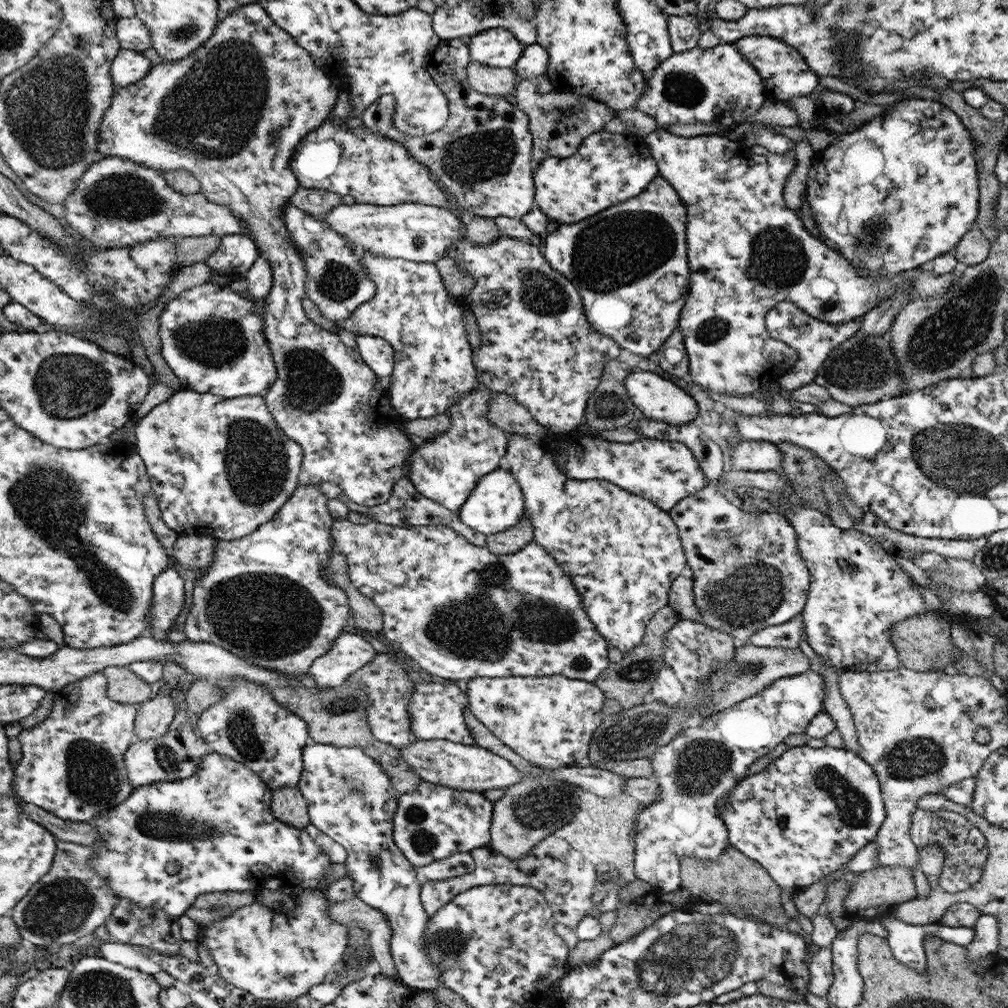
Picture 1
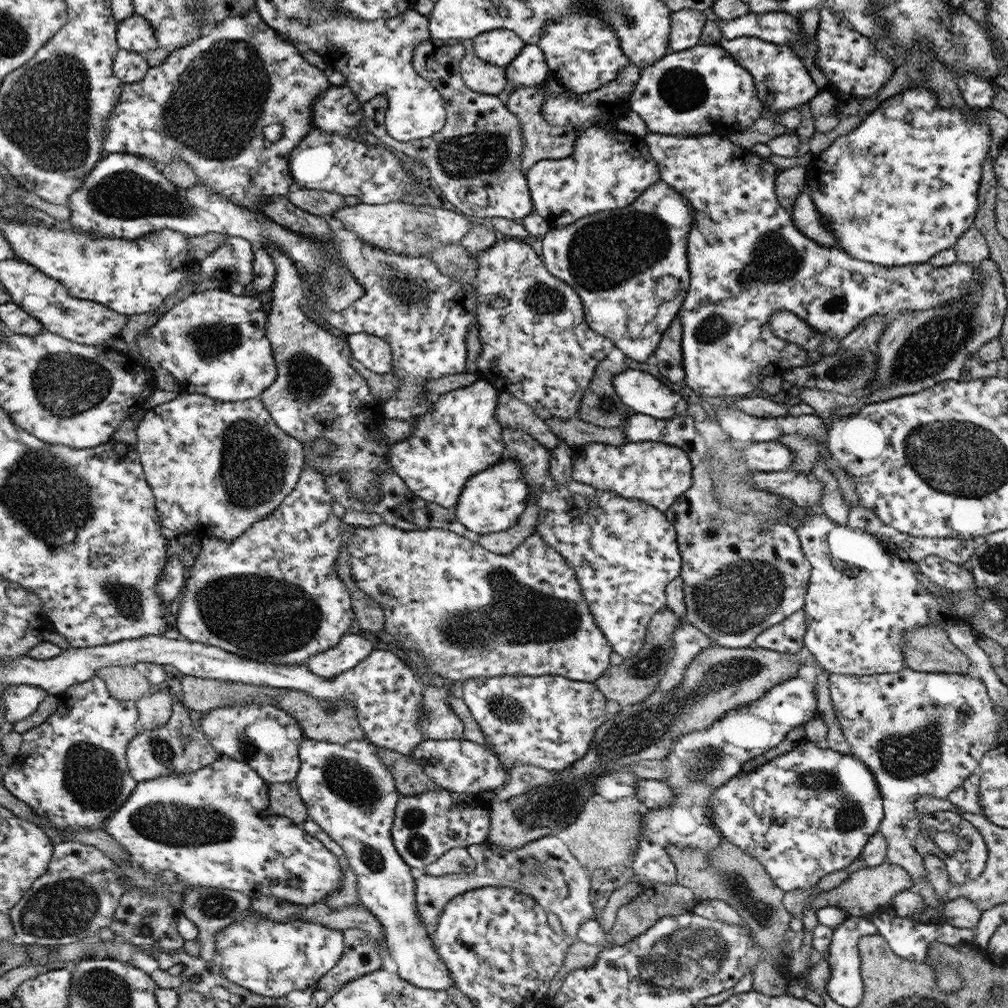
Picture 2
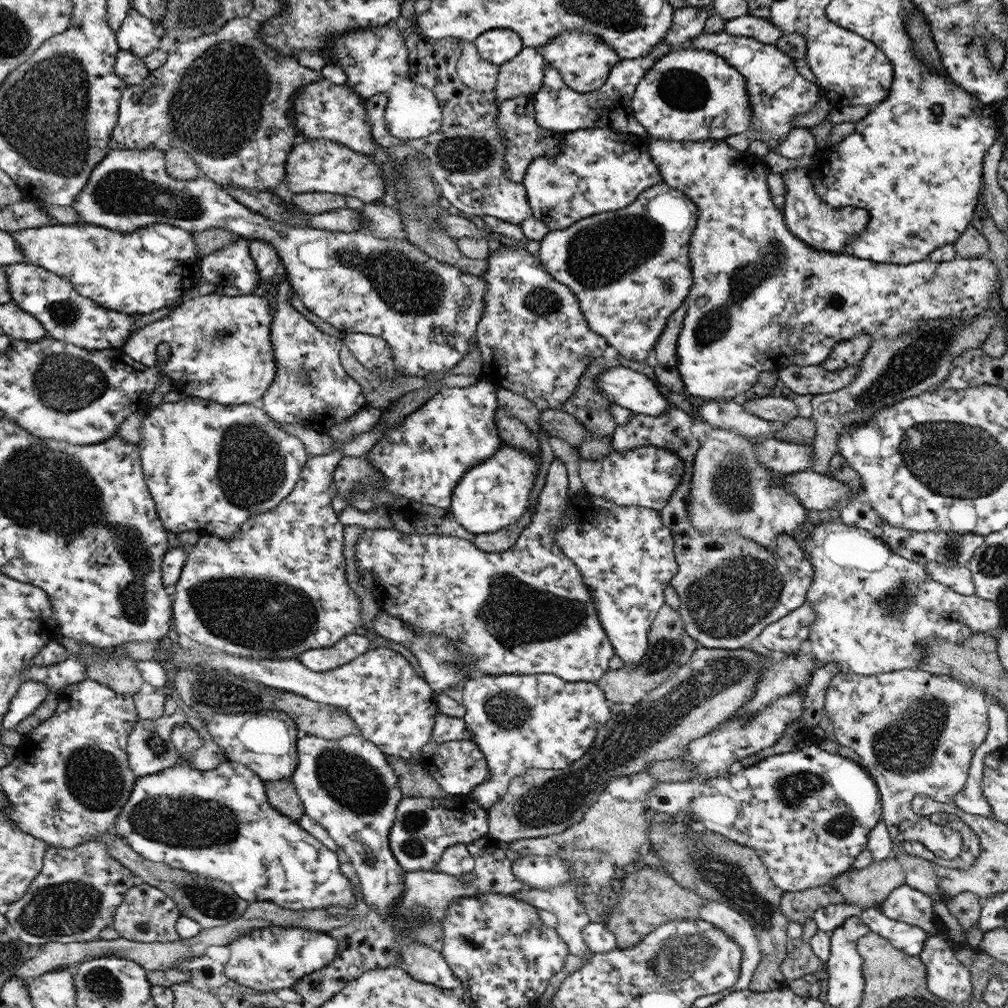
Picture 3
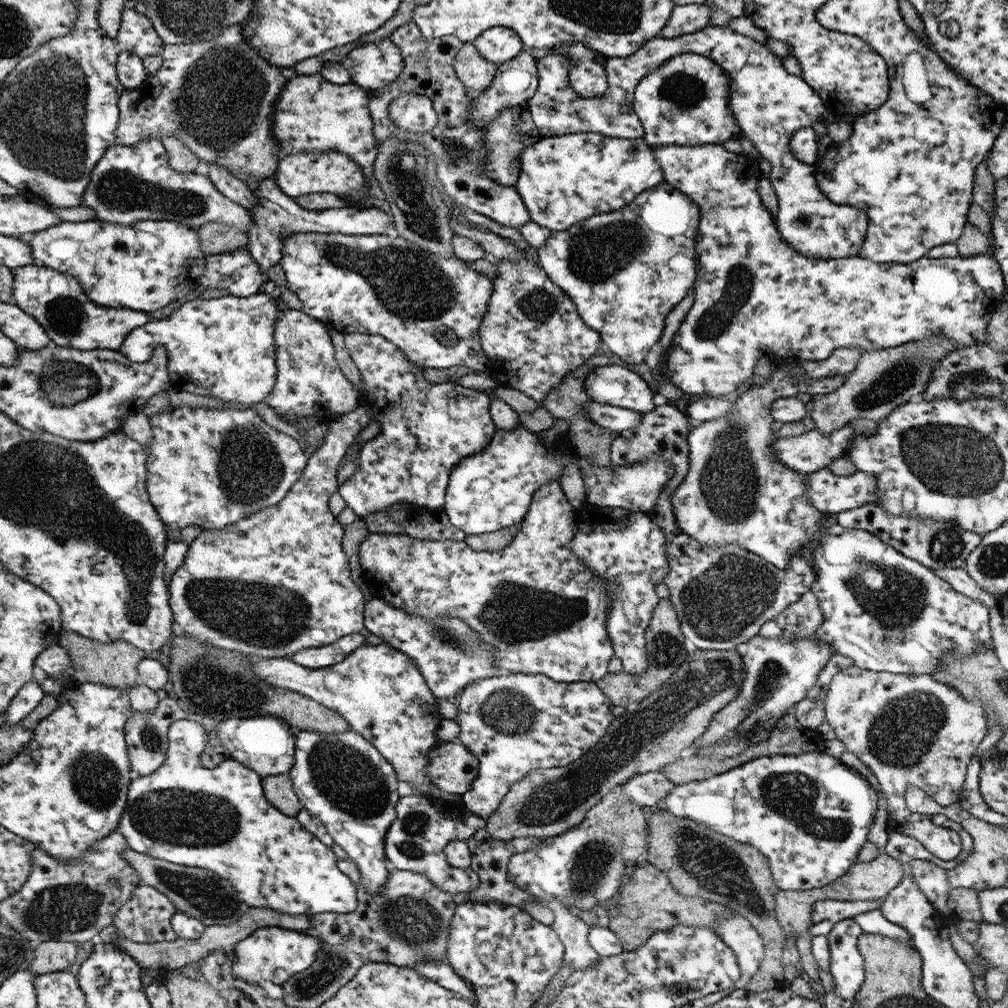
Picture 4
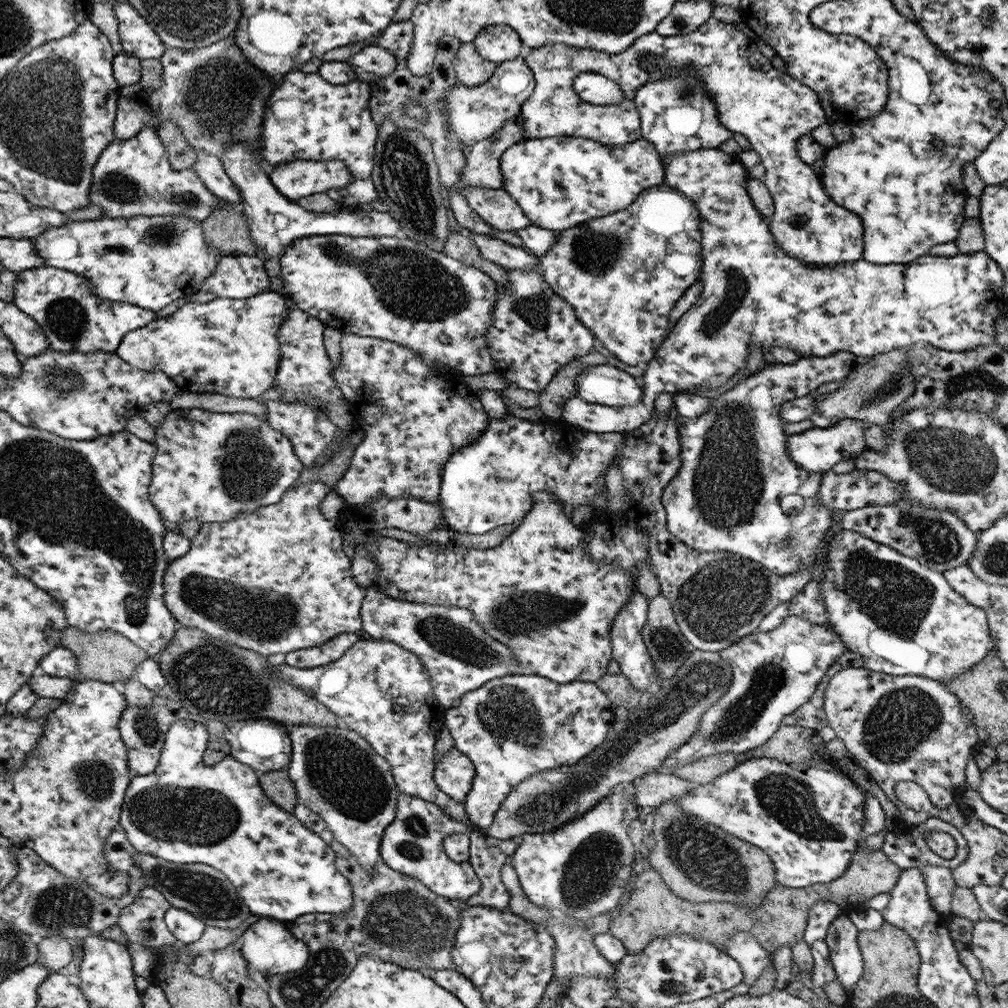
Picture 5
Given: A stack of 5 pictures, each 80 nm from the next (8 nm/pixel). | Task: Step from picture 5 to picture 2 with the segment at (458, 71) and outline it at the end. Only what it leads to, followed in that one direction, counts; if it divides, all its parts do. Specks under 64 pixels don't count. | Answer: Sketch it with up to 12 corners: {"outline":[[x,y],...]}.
{"outline":[[463,39],[462,75],[476,92],[504,97],[506,69],[478,58]]}

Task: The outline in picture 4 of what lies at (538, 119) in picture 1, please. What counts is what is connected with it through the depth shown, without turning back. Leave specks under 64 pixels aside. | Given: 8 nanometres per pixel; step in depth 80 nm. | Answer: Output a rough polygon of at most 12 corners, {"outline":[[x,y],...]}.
{"outline":[[528,102],[503,108],[483,136],[486,175],[514,187],[519,154],[544,137]]}

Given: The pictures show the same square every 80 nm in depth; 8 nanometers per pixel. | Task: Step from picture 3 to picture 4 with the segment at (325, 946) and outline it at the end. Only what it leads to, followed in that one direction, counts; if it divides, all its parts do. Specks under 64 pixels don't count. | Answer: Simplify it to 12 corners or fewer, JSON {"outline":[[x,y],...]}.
{"outline":[[279,925],[234,945],[243,984],[281,985],[318,960],[324,941]]}

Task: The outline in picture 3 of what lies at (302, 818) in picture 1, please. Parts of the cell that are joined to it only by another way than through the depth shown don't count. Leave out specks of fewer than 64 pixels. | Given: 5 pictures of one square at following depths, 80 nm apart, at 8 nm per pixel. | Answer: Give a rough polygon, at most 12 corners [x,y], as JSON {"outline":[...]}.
{"outline":[[290,778],[266,782],[267,800],[296,821],[305,813]]}

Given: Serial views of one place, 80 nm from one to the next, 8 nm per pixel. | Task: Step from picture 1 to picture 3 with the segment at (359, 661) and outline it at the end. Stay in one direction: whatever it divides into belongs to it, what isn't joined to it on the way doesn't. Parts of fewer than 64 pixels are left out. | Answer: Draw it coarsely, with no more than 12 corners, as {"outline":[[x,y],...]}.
{"outline":[[351,633],[334,647],[312,649],[299,662],[330,672],[368,652],[369,640]]}

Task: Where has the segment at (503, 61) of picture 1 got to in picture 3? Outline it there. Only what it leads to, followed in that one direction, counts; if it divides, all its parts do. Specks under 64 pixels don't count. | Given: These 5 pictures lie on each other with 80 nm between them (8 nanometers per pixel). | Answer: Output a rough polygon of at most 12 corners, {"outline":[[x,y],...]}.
{"outline":[[509,28],[473,40],[478,54],[500,66],[522,51],[522,37]]}

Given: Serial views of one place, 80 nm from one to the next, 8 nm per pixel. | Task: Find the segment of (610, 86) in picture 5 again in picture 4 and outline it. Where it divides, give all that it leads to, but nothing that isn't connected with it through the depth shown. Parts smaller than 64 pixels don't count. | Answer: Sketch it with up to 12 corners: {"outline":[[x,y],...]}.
{"outline":[[560,42],[549,50],[571,60],[577,95],[607,94],[603,62],[608,56],[583,42]]}

